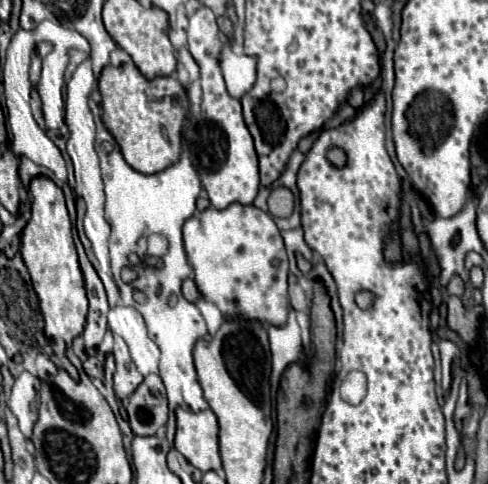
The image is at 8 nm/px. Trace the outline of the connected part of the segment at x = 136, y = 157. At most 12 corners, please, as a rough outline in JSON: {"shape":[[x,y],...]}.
{"shape":[[133,63],[99,77],[101,119],[151,175],[179,159],[189,111],[173,77]]}

